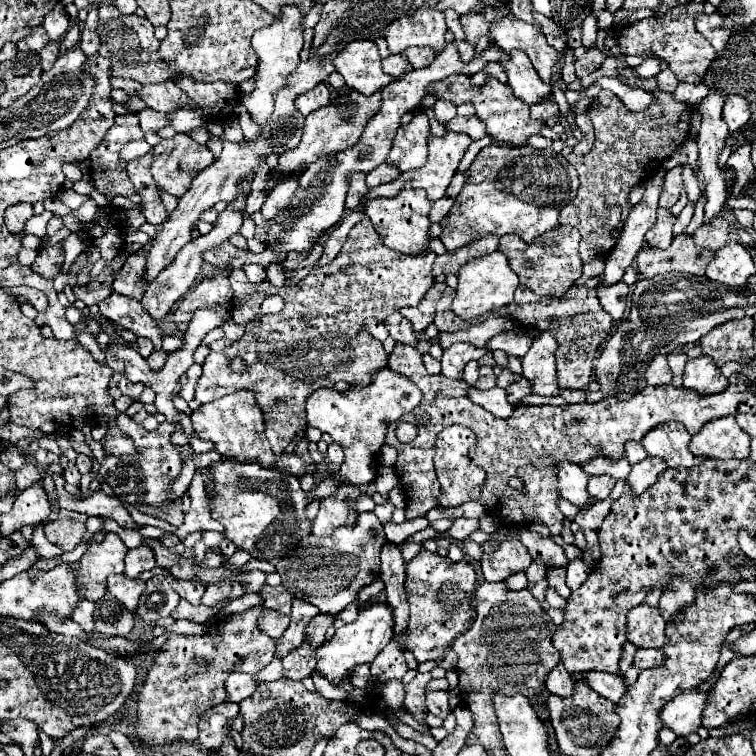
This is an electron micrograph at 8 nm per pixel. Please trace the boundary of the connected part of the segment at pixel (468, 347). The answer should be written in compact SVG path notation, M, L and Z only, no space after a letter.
M455 343L443 351L441 373L449 379L463 379L463 369L467 361L480 359L485 353L489 353L489 347L477 348L471 343Z

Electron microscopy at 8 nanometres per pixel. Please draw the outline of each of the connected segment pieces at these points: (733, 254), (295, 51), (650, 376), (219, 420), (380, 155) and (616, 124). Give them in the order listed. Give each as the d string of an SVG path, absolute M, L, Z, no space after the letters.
M729 239L725 247L721 247L713 261L707 265L705 275L711 281L719 281L729 287L743 287L747 279L755 273L751 253L737 241Z
M283 5L281 15L275 19L273 25L257 31L253 35L253 49L259 55L259 65L257 65L257 87L253 93L241 97L241 105L247 107L251 119L263 127L271 113L273 113L273 93L281 89L287 83L289 73L293 73L299 65L299 53L303 49L303 13L299 11L297 5Z
M655 355L645 371L647 385L669 385L671 383L671 369L667 365L667 355Z
M241 389L235 391L231 395L225 395L219 401L211 401L201 405L193 415L193 429L199 433L201 439L209 439L215 443L215 451L219 451L221 455L227 457L235 457L237 461L259 461L263 467L269 465L277 465L279 471L283 473L291 473L291 475L303 475L303 473L311 473L313 465L303 463L297 455L273 455L269 441L265 437L265 415L263 409L259 407L255 393L249 389Z
M449 43L441 55L435 57L435 61L425 67L425 69L417 69L417 71L409 71L405 73L405 77L401 77L399 81L393 81L389 85L383 87L383 105L379 109L379 113L375 117L371 117L365 125L365 131L361 135L361 139L357 141L357 145L345 149L343 153L331 153L331 157L319 157L319 161L315 161L297 181L299 189L291 201L289 211L285 213L285 221L283 223L269 223L267 229L267 237L263 239L263 243L269 249L277 249L281 251L283 259L287 259L289 253L309 253L313 249L313 245L319 241L319 237L331 229L333 225L339 223L339 219L343 217L345 211L345 197L347 197L347 189L349 189L349 177L353 173L369 173L373 171L377 165L385 163L389 149L391 149L391 141L395 137L397 127L401 125L401 117L413 109L419 107L421 99L431 91L429 85L435 81L441 81L445 77L449 77L451 73L459 73L459 75L475 75L477 71L481 71L487 63L491 61L503 61L503 57L507 57L507 53L499 47L489 47L485 49L480 56L471 59L469 63L461 61L455 43Z
M629 67L625 69L621 79L627 85L637 85L651 91L657 97L657 101L649 105L645 111L633 113L611 91L601 89L599 97L587 109L587 117L593 121L595 127L593 149L589 151L589 155L583 157L567 155L567 161L579 173L581 185L575 199L561 209L559 223L573 225L579 229L579 253L583 261L611 251L631 211L631 205L627 201L631 187L645 181L653 171L657 171L661 163L683 143L691 127L691 105L675 101L671 93L659 93L655 79L641 81L633 73L633 67Z

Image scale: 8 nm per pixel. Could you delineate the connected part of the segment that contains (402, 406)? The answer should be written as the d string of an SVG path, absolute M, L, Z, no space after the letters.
M389 367L379 369L371 375L371 383L361 387L353 385L349 391L335 389L317 389L306 402L306 419L311 427L329 433L335 443L345 451L345 461L339 469L341 477L351 483L365 487L375 479L377 473L377 455L385 443L385 433L389 423L411 413L421 403L421 391L407 377L391 371Z

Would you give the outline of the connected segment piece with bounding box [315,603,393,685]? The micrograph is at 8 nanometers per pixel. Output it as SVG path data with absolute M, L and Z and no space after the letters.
M387 603L369 605L359 611L359 617L353 623L337 629L335 635L317 649L315 673L325 677L331 685L339 685L351 677L355 667L363 663L373 663L373 659L383 651L383 647L391 641L391 637L393 637L391 607L387 607Z

